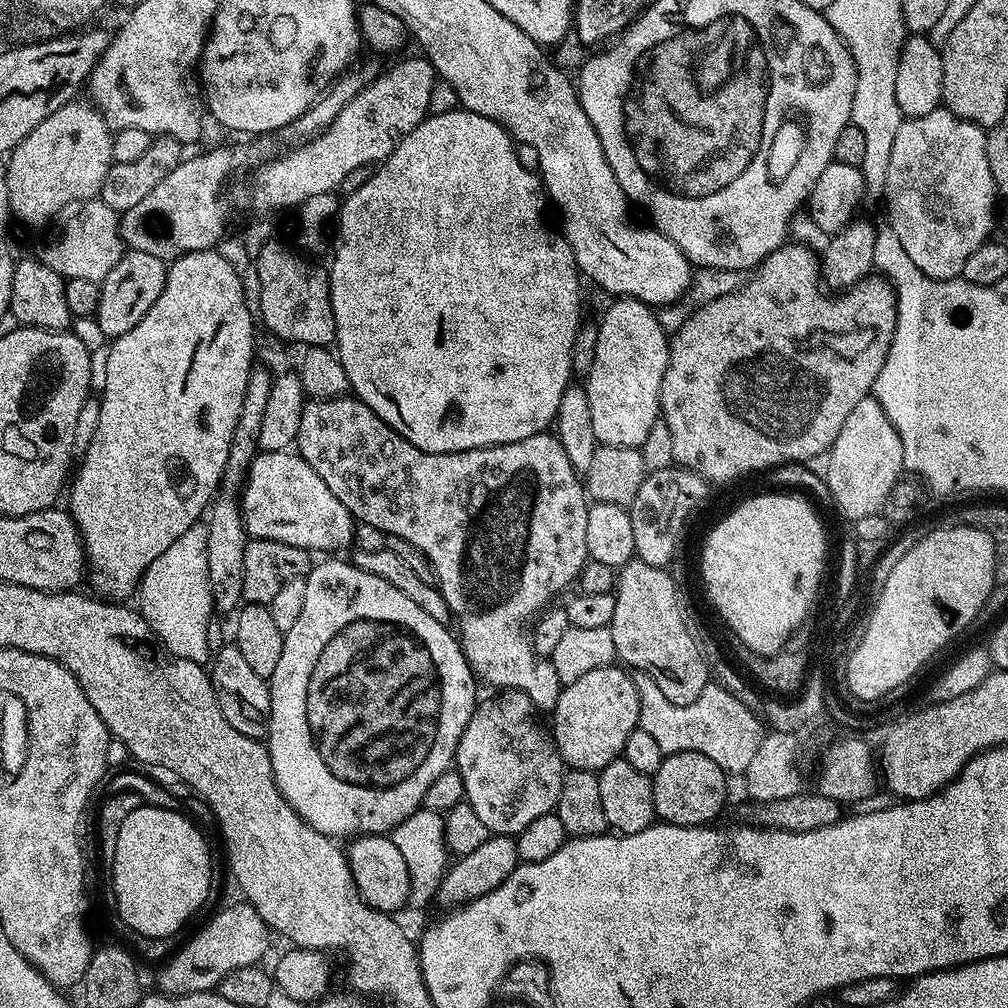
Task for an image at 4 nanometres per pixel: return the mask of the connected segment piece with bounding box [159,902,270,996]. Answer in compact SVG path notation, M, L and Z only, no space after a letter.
M247 902L224 908L197 936L181 943L168 956L160 972L161 993L170 996L185 996L195 992L210 992L219 989L222 978L242 966L259 965L268 948L270 929L262 922L255 908Z

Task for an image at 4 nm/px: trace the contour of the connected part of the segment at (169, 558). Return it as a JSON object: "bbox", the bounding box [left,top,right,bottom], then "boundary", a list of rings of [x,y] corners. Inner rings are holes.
{"bbox":[138,523,214,664],"boundary":[[[207,523],[190,526],[190,530],[182,534],[182,538],[178,538],[166,551],[158,554],[154,562],[150,562],[138,585],[138,610],[152,627],[157,641],[171,655],[199,664],[204,664],[210,656],[208,621],[214,612],[210,578],[206,570],[207,533]]]}

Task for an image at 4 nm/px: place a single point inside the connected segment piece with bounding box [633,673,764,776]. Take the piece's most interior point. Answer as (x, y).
(717, 724)

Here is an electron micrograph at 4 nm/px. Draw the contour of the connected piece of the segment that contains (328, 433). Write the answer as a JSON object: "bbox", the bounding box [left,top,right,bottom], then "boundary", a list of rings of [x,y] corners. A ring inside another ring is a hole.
{"bbox":[294,394,590,714],"boundary":[[[345,394],[345,395],[342,395],[342,396],[336,396],[336,397],[334,397],[334,399],[333,399],[333,400],[314,400],[314,399],[309,399],[309,400],[308,400],[308,401],[307,401],[307,403],[305,403],[305,405],[304,405],[304,409],[303,409],[303,410],[302,410],[302,422],[301,422],[301,423],[300,423],[300,425],[299,425],[299,426],[298,426],[298,438],[297,438],[297,439],[296,439],[296,443],[295,443],[295,445],[294,445],[294,448],[295,448],[295,451],[296,451],[296,452],[297,452],[297,453],[298,453],[298,455],[300,455],[300,456],[301,456],[301,457],[302,457],[302,459],[303,459],[303,460],[305,460],[305,462],[306,462],[306,463],[308,463],[308,464],[309,464],[309,466],[311,466],[311,468],[312,468],[312,469],[313,469],[313,470],[314,470],[314,474],[318,474],[318,475],[319,475],[319,476],[320,476],[320,477],[321,477],[321,478],[322,478],[322,482],[326,482],[326,486],[330,486],[330,494],[334,494],[334,498],[338,498],[338,502],[342,502],[342,506],[346,506],[346,510],[347,510],[347,511],[348,511],[348,513],[350,513],[350,514],[351,514],[351,516],[352,516],[352,519],[353,519],[353,521],[356,521],[356,522],[359,522],[359,523],[360,523],[360,520],[361,520],[361,522],[362,522],[362,523],[364,523],[364,524],[369,524],[369,526],[370,526],[370,527],[372,527],[372,528],[377,528],[377,530],[378,530],[378,531],[380,531],[380,532],[385,532],[385,534],[386,534],[386,535],[388,535],[388,536],[397,536],[397,538],[398,538],[398,539],[400,539],[400,540],[405,540],[405,542],[406,542],[406,543],[408,543],[408,544],[409,544],[409,546],[410,546],[410,547],[412,547],[412,548],[417,548],[417,550],[418,550],[418,551],[420,551],[420,552],[421,552],[421,554],[422,554],[422,555],[424,555],[424,556],[428,556],[428,560],[429,560],[429,562],[430,562],[430,563],[432,563],[432,572],[433,572],[433,573],[432,573],[432,572],[431,572],[431,575],[432,575],[432,576],[433,576],[433,577],[434,577],[434,583],[435,583],[435,585],[436,585],[436,587],[437,587],[437,588],[439,588],[439,589],[440,589],[440,593],[441,593],[441,594],[442,594],[442,598],[443,598],[443,599],[444,599],[444,600],[445,600],[445,602],[447,602],[447,603],[448,603],[448,611],[449,611],[449,613],[451,613],[451,615],[452,615],[452,616],[453,616],[453,617],[454,617],[454,620],[455,620],[455,616],[456,616],[456,624],[457,624],[457,626],[458,626],[458,627],[460,627],[460,632],[459,632],[459,631],[458,631],[458,639],[459,639],[459,642],[460,642],[460,649],[461,649],[461,650],[462,650],[462,651],[464,651],[464,657],[465,657],[465,658],[466,658],[466,659],[467,659],[467,660],[468,660],[468,663],[469,663],[469,664],[471,664],[471,666],[472,666],[472,674],[473,674],[473,676],[475,676],[475,677],[476,677],[476,679],[477,679],[477,681],[479,681],[479,683],[480,683],[480,684],[481,684],[481,685],[484,685],[484,684],[489,684],[489,686],[490,686],[490,687],[492,687],[492,688],[494,688],[494,689],[493,689],[493,690],[505,690],[505,689],[512,689],[512,690],[514,690],[514,691],[522,691],[522,692],[525,692],[525,694],[527,694],[527,695],[528,695],[528,696],[529,696],[529,697],[530,697],[530,699],[532,699],[532,700],[533,700],[533,704],[534,704],[534,706],[535,706],[535,707],[536,707],[536,709],[538,709],[538,710],[539,710],[539,711],[540,711],[540,712],[541,712],[541,713],[544,713],[544,714],[548,714],[548,713],[551,713],[551,710],[552,710],[552,708],[553,708],[553,706],[555,706],[555,704],[556,704],[556,700],[557,700],[557,699],[558,699],[558,698],[559,698],[559,697],[560,697],[560,690],[561,690],[561,687],[562,687],[562,685],[561,685],[561,682],[560,682],[560,680],[559,680],[559,678],[558,678],[558,673],[557,673],[557,671],[556,671],[556,669],[555,669],[555,666],[554,666],[554,665],[553,665],[553,664],[552,664],[552,662],[551,662],[551,659],[548,659],[548,658],[538,658],[538,657],[537,657],[537,655],[536,655],[536,646],[535,646],[535,643],[534,643],[534,640],[533,640],[533,637],[532,637],[532,636],[531,636],[531,635],[530,635],[530,625],[531,625],[531,624],[532,624],[532,623],[533,623],[533,621],[535,621],[535,620],[536,620],[536,619],[537,619],[537,616],[538,616],[538,613],[539,613],[539,612],[540,612],[540,611],[541,611],[541,609],[543,609],[543,608],[544,608],[544,607],[545,607],[545,605],[547,605],[547,604],[548,604],[548,603],[549,603],[549,602],[552,602],[552,601],[548,601],[548,602],[547,602],[547,600],[552,600],[552,599],[554,599],[554,598],[555,598],[555,596],[556,596],[556,595],[558,595],[558,594],[559,594],[559,592],[560,592],[560,591],[562,591],[562,590],[563,590],[563,588],[564,588],[564,587],[566,587],[566,586],[567,586],[567,584],[568,584],[568,583],[570,583],[570,582],[571,582],[571,580],[572,580],[572,583],[573,583],[573,581],[575,581],[575,580],[576,580],[576,579],[577,579],[577,577],[579,577],[579,575],[580,575],[580,571],[581,571],[581,570],[582,570],[582,569],[583,569],[583,568],[584,568],[584,566],[585,566],[585,564],[587,564],[587,563],[588,563],[588,561],[589,561],[589,558],[588,558],[588,551],[587,551],[587,550],[586,550],[586,514],[587,514],[587,513],[588,513],[588,506],[589,506],[589,503],[590,503],[590,500],[589,500],[589,497],[588,497],[588,496],[587,496],[587,495],[586,495],[586,484],[585,484],[585,481],[584,481],[584,480],[583,480],[583,479],[581,479],[581,477],[580,477],[580,476],[579,476],[579,475],[578,475],[578,474],[577,474],[577,473],[576,473],[576,471],[575,471],[575,470],[574,470],[574,466],[570,466],[570,458],[568,458],[568,457],[567,457],[567,456],[566,456],[566,450],[564,450],[564,449],[563,449],[563,448],[562,448],[562,442],[561,442],[561,441],[560,441],[560,439],[558,439],[558,437],[556,437],[556,435],[555,435],[555,434],[553,434],[553,433],[552,433],[552,432],[551,432],[551,431],[548,431],[548,430],[545,430],[545,431],[542,431],[542,432],[539,432],[539,433],[538,433],[538,434],[534,434],[534,435],[533,435],[533,436],[531,436],[531,437],[530,437],[530,438],[522,438],[522,442],[510,442],[510,443],[509,443],[509,444],[499,444],[499,445],[498,445],[498,446],[490,446],[490,447],[489,447],[489,448],[475,448],[475,449],[474,449],[474,450],[462,450],[462,451],[461,451],[461,452],[427,452],[427,451],[426,451],[426,450],[422,450],[422,449],[421,449],[421,448],[419,448],[419,447],[418,447],[418,446],[414,446],[414,445],[413,445],[413,444],[411,444],[411,442],[409,442],[409,441],[408,441],[408,440],[406,440],[406,439],[404,439],[404,436],[403,436],[403,435],[402,435],[402,434],[398,434],[398,433],[397,433],[397,432],[396,432],[396,431],[395,431],[395,430],[393,430],[393,429],[392,429],[392,427],[390,427],[390,425],[388,425],[388,424],[387,424],[387,423],[386,423],[386,422],[382,422],[382,418],[378,418],[378,414],[374,414],[374,410],[370,410],[370,406],[366,406],[366,405],[365,405],[365,404],[363,404],[363,403],[362,403],[362,402],[361,402],[361,400],[360,400],[360,399],[358,399],[358,398],[357,398],[357,397],[356,397],[356,396],[355,396],[355,395],[352,395],[352,394]]]}

